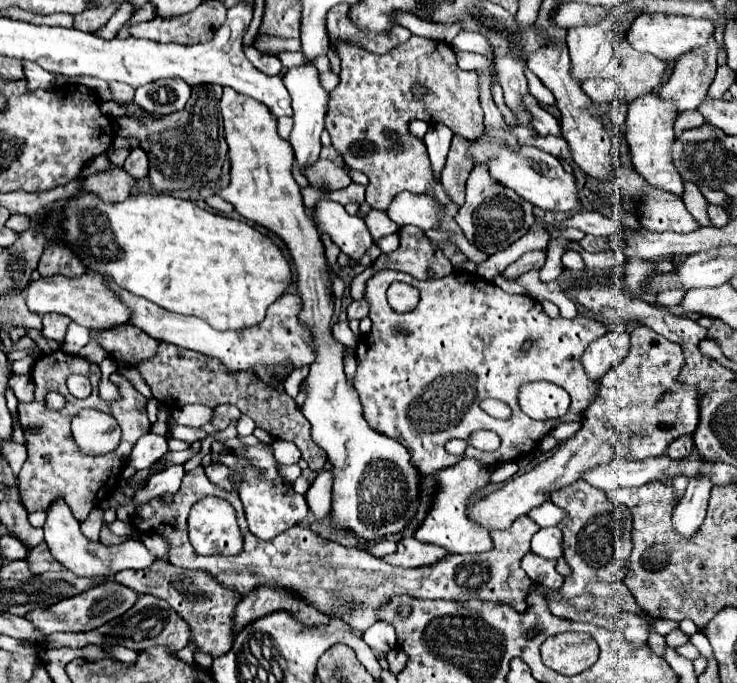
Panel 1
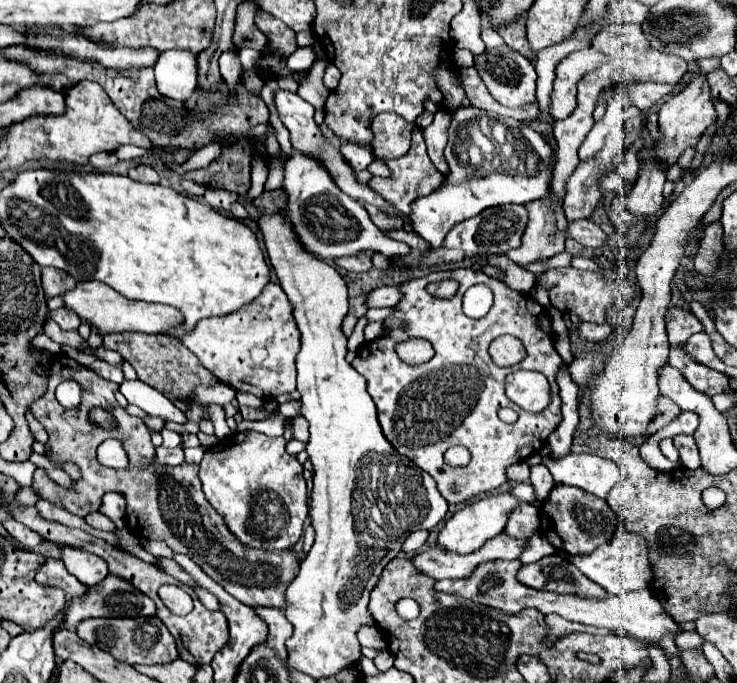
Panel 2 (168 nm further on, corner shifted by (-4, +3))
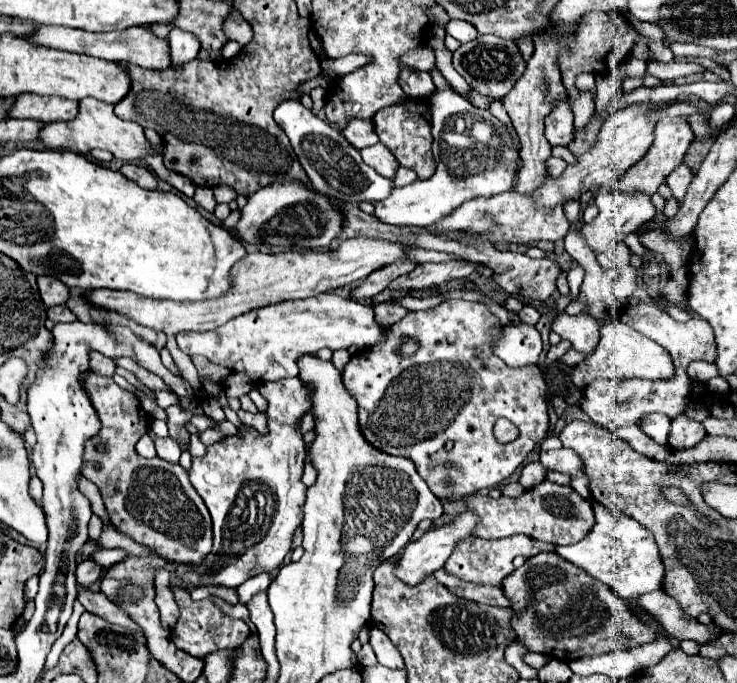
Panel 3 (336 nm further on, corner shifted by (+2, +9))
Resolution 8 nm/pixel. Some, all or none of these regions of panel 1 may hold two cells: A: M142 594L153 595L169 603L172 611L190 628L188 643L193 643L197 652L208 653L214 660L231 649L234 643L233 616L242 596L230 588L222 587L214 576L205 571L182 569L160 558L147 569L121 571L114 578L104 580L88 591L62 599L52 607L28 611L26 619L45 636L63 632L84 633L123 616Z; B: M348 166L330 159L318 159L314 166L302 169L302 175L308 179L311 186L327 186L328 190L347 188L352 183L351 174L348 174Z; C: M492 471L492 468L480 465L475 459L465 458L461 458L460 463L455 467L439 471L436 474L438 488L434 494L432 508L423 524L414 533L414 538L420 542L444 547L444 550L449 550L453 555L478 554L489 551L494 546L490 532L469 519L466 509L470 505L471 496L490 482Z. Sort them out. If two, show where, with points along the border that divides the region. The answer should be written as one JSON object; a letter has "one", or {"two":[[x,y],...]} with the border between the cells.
{"A":{"two":[[113,579],[129,586],[140,594]]},"B":"one","C":"one"}

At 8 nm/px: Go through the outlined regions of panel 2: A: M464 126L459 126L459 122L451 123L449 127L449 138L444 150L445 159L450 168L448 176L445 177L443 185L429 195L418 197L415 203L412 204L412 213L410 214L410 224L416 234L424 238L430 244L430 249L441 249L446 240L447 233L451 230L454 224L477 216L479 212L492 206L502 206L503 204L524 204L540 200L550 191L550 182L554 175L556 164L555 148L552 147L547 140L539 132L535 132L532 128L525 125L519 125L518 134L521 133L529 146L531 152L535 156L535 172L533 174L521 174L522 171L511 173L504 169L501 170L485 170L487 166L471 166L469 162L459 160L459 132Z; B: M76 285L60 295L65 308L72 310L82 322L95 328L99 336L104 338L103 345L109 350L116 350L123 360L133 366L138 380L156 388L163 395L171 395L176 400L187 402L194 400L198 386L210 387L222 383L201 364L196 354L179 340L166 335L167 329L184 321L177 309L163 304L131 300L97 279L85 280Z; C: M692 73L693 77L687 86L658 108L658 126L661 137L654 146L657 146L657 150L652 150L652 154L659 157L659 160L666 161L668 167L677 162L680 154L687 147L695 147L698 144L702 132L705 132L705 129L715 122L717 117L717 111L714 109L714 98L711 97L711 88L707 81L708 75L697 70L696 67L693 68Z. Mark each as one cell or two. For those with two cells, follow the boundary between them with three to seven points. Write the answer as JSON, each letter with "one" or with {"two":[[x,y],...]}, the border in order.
{"A":"one","B":{"two":[[165,333],[120,331],[103,337]]},"C":"one"}

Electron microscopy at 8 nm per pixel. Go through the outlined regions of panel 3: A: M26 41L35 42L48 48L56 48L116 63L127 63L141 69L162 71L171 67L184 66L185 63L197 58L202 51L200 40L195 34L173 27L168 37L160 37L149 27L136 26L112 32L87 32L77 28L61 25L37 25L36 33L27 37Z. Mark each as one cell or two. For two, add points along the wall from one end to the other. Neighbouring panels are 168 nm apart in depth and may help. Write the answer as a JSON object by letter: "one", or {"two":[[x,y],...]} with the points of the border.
{"A":{"two":[[168,37],[169,52],[172,66]]}}

